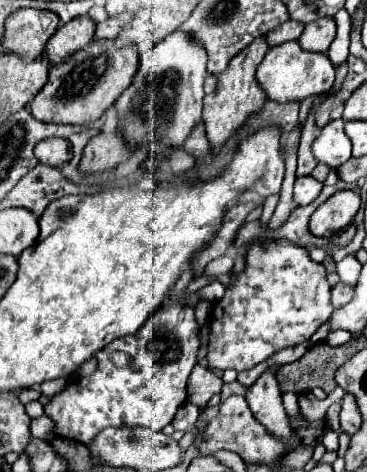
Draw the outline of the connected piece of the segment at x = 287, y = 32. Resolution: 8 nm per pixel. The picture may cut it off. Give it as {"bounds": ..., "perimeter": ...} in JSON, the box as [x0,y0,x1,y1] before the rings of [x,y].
{"bounds":[268,20,304,46],"perimeter":[[[288,20],[286,24],[278,26],[278,30],[268,32],[268,44],[270,46],[278,46],[280,42],[286,42],[286,40],[298,40],[300,34],[302,34],[302,30],[304,30],[304,24],[302,22]]]}

